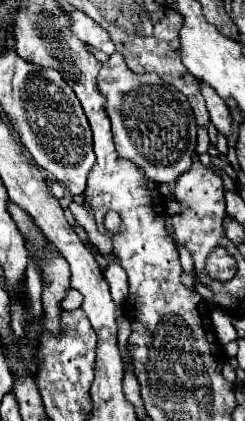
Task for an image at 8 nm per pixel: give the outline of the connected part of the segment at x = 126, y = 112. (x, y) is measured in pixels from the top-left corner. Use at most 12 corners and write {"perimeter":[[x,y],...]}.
{"perimeter":[[119,52],[97,76],[115,148],[153,182],[191,168],[197,122]]}

